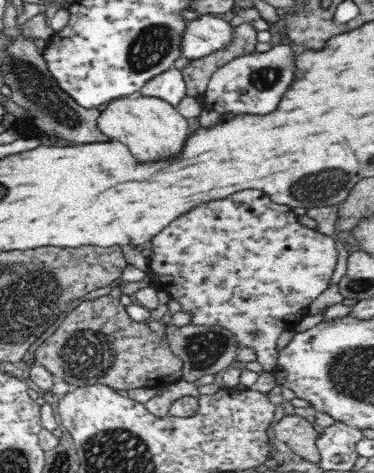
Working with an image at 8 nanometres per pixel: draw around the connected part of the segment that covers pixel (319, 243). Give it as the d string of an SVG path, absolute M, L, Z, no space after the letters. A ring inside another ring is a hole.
M242 190L228 196L226 200L216 200L216 202L206 202L200 204L186 214L173 220L164 230L155 234L150 240L151 254L148 257L147 268L148 274L153 274L151 281L152 288L157 291L162 290L170 296L172 300L176 300L180 304L180 311L190 315L189 324L192 326L221 326L229 330L236 339L236 346L239 349L245 348L253 350L256 354L256 360L263 366L264 370L271 372L276 368L279 352L276 350L276 340L280 338L282 332L286 330L294 330L298 323L308 315L308 306L320 296L320 293L328 288L330 276L338 264L338 250L336 249L336 241L316 228L310 229L298 223L298 216L293 213L290 206L284 206L272 202L263 192L258 190ZM250 332L259 334L258 338L250 335Z

